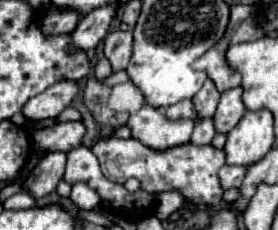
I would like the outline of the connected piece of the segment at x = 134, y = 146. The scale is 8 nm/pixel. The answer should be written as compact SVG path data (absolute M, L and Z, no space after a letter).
M100 137L92 153L98 157L102 173L114 183L126 183L126 179L136 177L142 189L150 193L162 193L178 189L194 205L218 205L222 201L222 187L218 181L218 169L226 163L226 153L214 149L212 145L180 145L166 151L154 151L142 145L138 139L120 139L120 137Z

